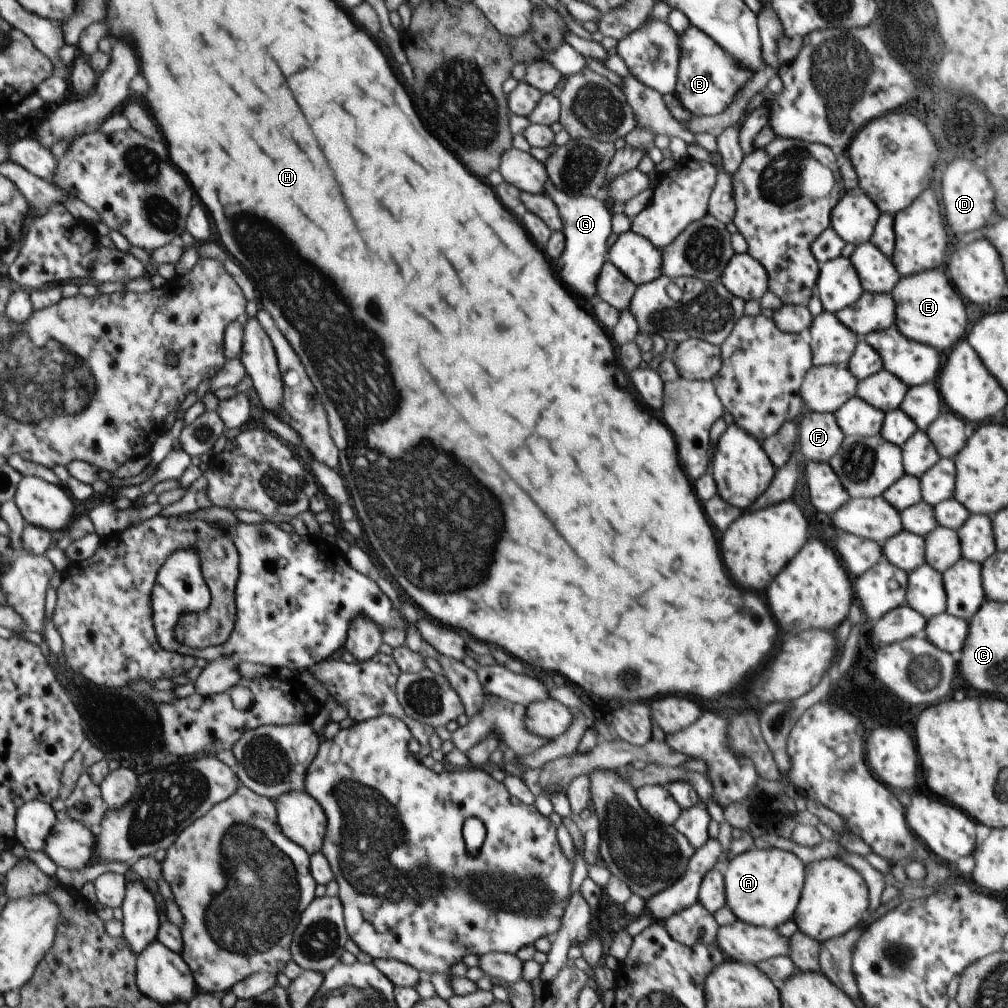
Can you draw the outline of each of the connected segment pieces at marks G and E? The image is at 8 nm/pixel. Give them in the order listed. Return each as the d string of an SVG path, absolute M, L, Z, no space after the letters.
M545 185L545 194L549 195L557 205L562 222L561 232L564 234L563 254L555 262L557 274L573 292L577 292L579 298L589 300L596 294L596 280L600 276L601 267L607 260L608 247L607 236L611 234L611 221L609 210L597 197L569 196L563 191L558 191L554 185Z
M929 269L927 272L900 277L889 295L895 305L893 326L905 338L943 352L965 336L965 326L967 326L965 306L959 300L959 296L953 292L943 272Z

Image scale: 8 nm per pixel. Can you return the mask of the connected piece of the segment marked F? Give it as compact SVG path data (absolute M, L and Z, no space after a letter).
M809 410L799 420L796 450L809 461L827 463L839 450L843 437L834 413L816 413Z

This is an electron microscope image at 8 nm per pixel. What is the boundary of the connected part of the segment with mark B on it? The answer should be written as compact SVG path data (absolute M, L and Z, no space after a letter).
M689 25L681 34L676 34L676 37L679 56L673 95L691 115L714 115L723 112L731 104L733 96L755 72L739 65L712 37L693 25Z

